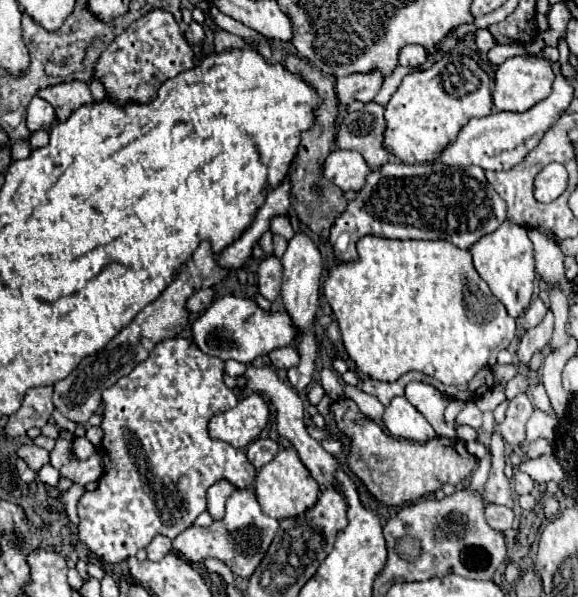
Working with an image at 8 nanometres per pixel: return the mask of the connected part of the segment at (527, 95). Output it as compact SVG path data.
M533 55L511 57L503 65L499 65L495 71L495 87L491 91L493 105L497 107L497 111L523 113L551 93L553 79L555 75L551 69L551 61L545 61L543 57L533 57Z

